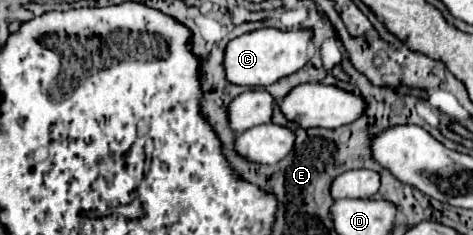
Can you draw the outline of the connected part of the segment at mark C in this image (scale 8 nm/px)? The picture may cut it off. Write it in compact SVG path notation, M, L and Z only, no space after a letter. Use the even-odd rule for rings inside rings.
M262 28L250 34L242 34L228 42L224 50L224 72L226 80L236 86L270 86L276 80L294 74L306 64L304 48L310 44L312 32L310 30L296 30L296 32L280 32L274 28Z

